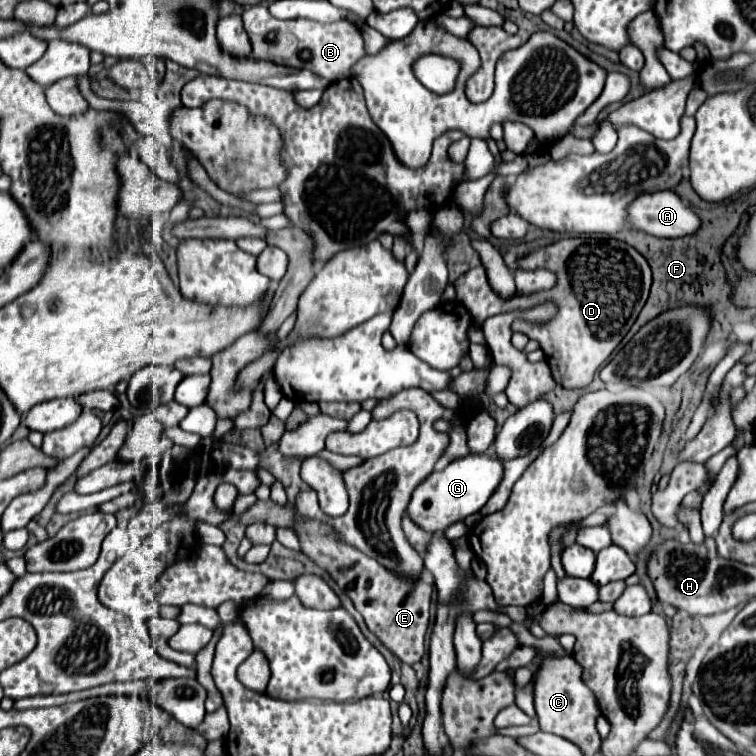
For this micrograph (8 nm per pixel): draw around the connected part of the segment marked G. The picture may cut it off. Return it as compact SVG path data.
M470 453L462 459L448 463L448 467L444 467L442 471L434 471L432 475L428 475L412 493L406 513L412 517L416 525L420 525L428 533L444 531L448 525L462 521L472 513L478 513L502 483L502 475L504 475L502 459L498 459L492 453L482 455Z

